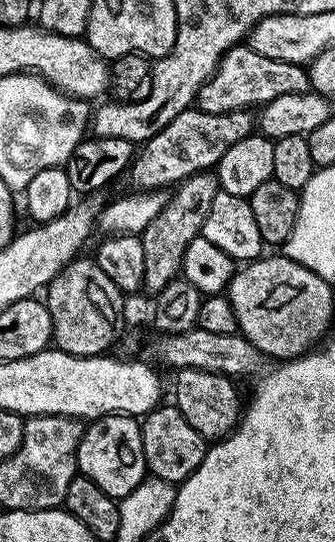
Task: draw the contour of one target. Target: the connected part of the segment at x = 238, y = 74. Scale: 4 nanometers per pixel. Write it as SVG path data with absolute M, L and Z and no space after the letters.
M246 44L229 48L217 68L205 80L199 90L197 106L207 113L233 112L248 108L262 108L269 100L277 96L306 94L311 90L311 81L306 69L297 64L285 64L285 60L269 60L269 56L260 56Z

